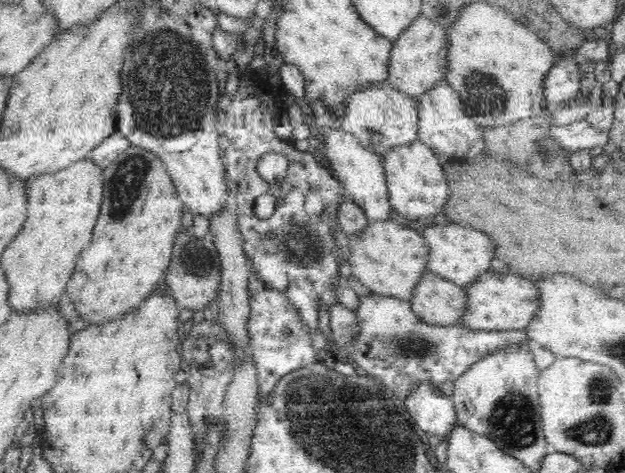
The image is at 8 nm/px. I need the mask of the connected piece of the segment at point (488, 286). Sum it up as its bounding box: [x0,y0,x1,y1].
[462,269,541,332]

